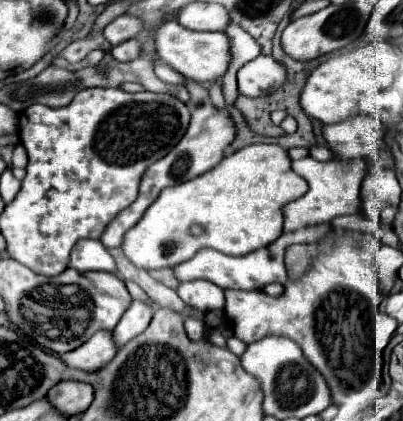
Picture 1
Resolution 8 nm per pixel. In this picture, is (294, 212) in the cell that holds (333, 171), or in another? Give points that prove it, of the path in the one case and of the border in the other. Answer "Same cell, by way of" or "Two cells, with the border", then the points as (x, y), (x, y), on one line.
Same cell, by way of (326, 192), (310, 196)

